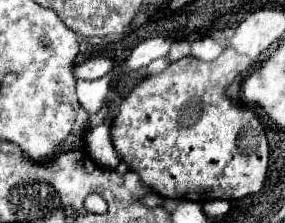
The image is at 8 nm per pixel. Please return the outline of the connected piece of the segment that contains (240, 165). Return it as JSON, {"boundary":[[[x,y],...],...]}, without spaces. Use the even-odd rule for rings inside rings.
{"boundary":[[[226,48],[212,62],[186,56],[178,62],[172,62],[164,72],[146,76],[132,88],[112,120],[110,134],[120,160],[126,162],[128,170],[138,174],[142,186],[150,188],[162,198],[180,198],[200,204],[218,198],[240,200],[248,194],[260,192],[268,170],[266,134],[252,110],[234,106],[226,96],[226,88],[248,68],[248,56],[238,54],[234,48]]]}

